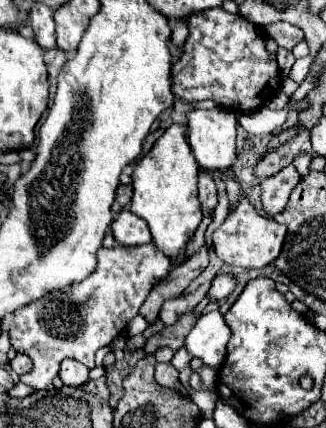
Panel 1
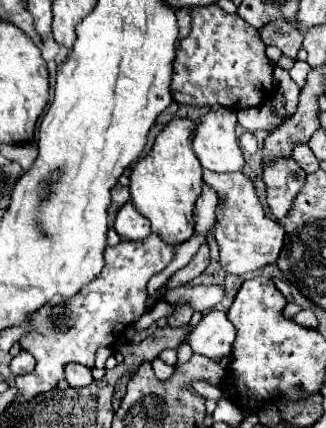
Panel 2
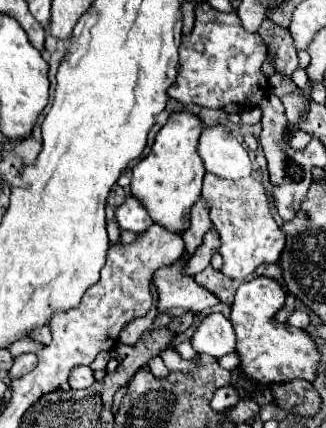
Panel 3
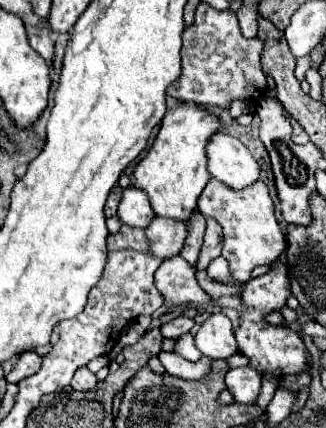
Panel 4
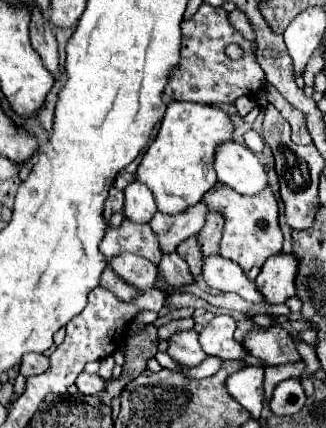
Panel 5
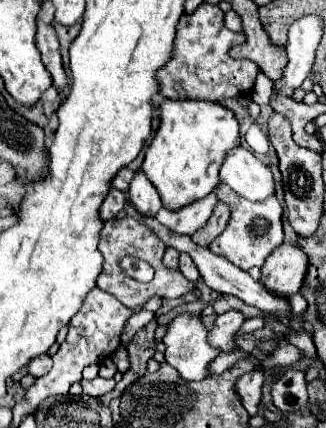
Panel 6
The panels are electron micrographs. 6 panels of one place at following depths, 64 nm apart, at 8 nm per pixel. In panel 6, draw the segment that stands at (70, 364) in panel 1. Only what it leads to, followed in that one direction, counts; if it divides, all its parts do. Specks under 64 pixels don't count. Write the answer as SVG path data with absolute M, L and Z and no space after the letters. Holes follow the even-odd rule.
M96 378L96 380L82 380L82 388L84 388L84 394L92 396L92 398L98 398L98 396L104 396L108 392L112 392L116 386L114 380L104 380L104 378Z

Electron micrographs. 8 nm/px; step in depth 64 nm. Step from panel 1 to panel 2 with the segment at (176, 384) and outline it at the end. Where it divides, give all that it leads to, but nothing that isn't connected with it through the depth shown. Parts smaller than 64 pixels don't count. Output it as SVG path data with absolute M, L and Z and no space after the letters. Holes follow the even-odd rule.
M156 358L156 360L152 362L152 368L154 368L154 374L156 374L160 380L166 380L166 378L172 376L172 372L174 372L174 368L168 366L168 364L164 364L160 358Z

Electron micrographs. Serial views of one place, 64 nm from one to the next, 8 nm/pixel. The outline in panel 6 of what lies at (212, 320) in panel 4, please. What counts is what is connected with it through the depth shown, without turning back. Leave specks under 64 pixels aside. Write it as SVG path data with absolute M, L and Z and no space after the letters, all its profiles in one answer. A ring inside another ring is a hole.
M228 310L226 314L220 314L216 318L214 328L208 334L208 340L212 346L218 346L222 352L228 352L236 348L232 336L238 332L238 328L244 324L246 316L240 310Z

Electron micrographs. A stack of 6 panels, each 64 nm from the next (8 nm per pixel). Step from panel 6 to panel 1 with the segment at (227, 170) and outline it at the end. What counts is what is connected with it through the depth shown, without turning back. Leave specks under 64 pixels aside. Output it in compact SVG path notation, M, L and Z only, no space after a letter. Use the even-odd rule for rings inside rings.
M216 106L212 110L192 110L188 112L188 142L202 168L208 170L228 170L238 160L236 150L236 114L228 108Z

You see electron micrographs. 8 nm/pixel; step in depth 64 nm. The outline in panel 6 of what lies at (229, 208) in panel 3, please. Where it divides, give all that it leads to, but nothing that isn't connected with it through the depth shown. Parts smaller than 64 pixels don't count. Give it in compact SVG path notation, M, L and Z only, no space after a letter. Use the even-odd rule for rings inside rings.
M220 183L214 192L216 192L219 201L230 205L231 215L224 232L210 244L210 250L218 256L224 256L228 262L236 264L244 272L250 270L252 266L262 266L266 256L274 248L278 248L284 240L280 202L274 196L264 200L264 202L250 202L250 200L244 200L242 196L223 183Z

